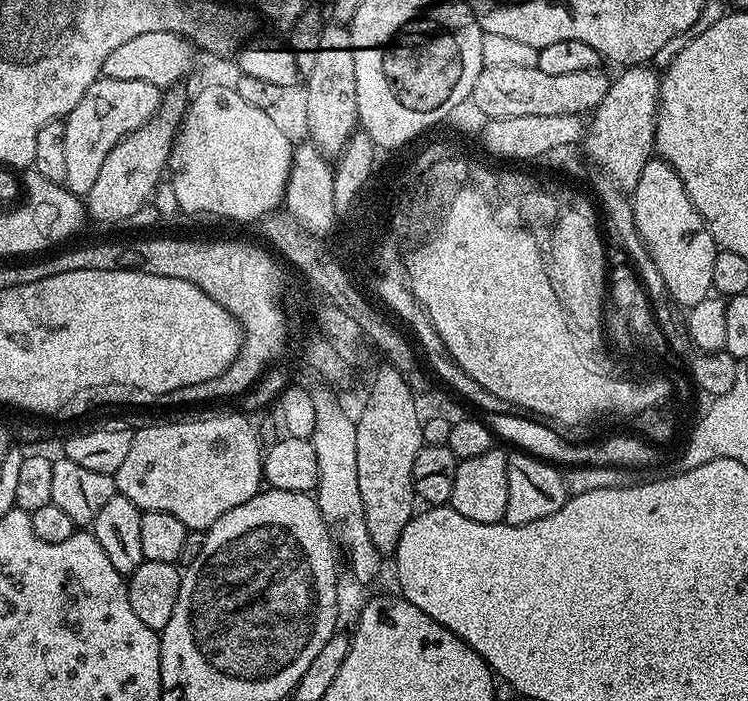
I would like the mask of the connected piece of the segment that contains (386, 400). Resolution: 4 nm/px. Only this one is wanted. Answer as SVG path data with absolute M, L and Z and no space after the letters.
M391 366L376 372L368 401L356 421L358 446L358 494L362 494L362 510L370 542L381 554L395 553L402 530L412 521L418 497L412 485L414 458L425 447L422 438L424 420L416 409L417 393L413 392L406 378Z

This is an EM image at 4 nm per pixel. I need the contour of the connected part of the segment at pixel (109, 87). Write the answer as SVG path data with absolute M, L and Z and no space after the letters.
M109 76L95 80L90 90L82 94L82 102L78 102L63 121L66 130L66 178L63 187L75 196L87 197L90 186L94 186L94 178L98 178L98 170L102 170L102 162L106 162L106 154L110 154L122 138L147 124L148 119L160 109L161 99L162 89L150 86L150 82L121 82Z

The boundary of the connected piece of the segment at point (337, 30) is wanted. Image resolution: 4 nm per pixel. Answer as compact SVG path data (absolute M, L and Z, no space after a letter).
M335 22L325 23L314 66L306 77L308 89L304 92L304 120L308 123L307 139L319 152L329 158L339 157L346 142L358 130L358 81L354 79L354 50L351 27Z

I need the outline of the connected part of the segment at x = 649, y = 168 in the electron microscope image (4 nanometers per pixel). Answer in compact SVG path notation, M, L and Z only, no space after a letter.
M653 158L642 166L638 186L631 189L636 231L648 248L654 266L666 282L670 300L681 304L684 310L698 306L702 298L713 295L714 258L718 251L716 239L710 234L708 223L698 214L694 202L682 186L682 178L665 160Z

